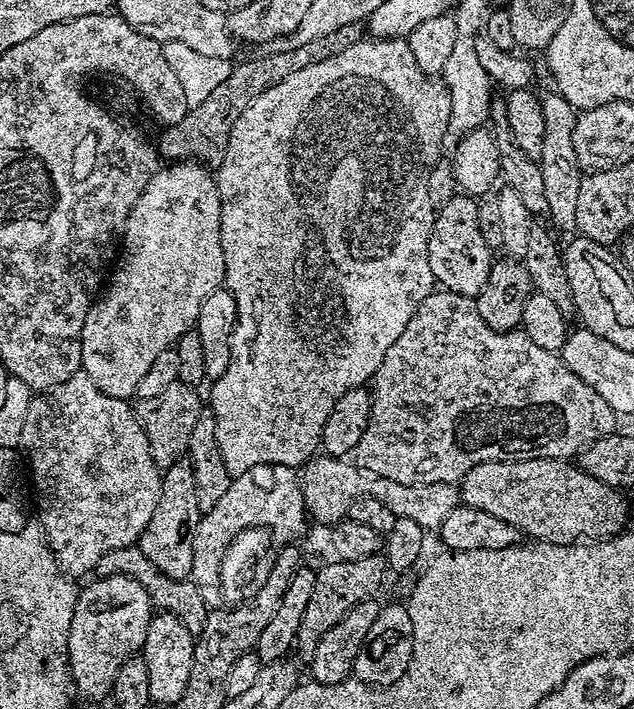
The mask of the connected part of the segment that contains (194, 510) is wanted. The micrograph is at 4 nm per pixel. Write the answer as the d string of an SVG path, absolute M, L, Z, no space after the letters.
M187 459L179 460L163 469L160 481L158 506L154 515L146 522L146 530L140 536L138 546L148 561L166 578L186 580L191 577L194 566L194 534L202 513L198 506L198 494L194 494L194 470Z

